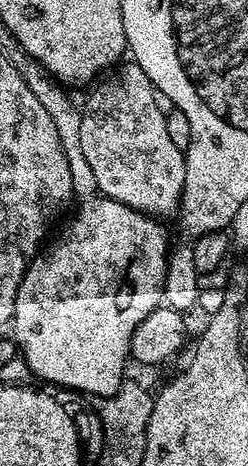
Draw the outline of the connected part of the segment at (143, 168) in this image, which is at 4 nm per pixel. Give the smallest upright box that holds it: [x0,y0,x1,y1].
[80,61,186,217]

